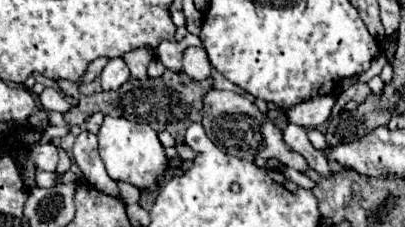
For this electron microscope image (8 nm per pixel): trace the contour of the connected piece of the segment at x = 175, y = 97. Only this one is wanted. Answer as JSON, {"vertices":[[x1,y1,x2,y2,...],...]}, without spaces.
{"vertices":[[166,70,162,74,162,82,160,82,160,78,128,80,126,84,122,84,120,88,116,88,112,92,98,92,88,98,82,98,76,106,72,106,64,114,64,120,66,120,66,124,74,126,74,124,82,124,82,120,90,118,94,112,104,112,104,114,114,116,114,110,116,110,120,116,138,118,142,122,148,122,148,126,152,126,156,132,168,130,176,138,176,142,182,142,186,128,194,122,202,122,202,114,204,114,202,100,206,96,206,92,212,90,212,84,214,84,212,76,196,82,190,76,186,76,184,72]]}

